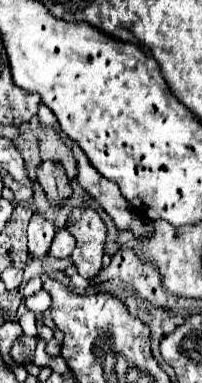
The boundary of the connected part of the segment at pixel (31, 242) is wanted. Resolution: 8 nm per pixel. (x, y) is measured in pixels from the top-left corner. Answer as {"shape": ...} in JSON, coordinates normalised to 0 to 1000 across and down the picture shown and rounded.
{"shape":[[[168,561],[139,587],[139,661],[168,676],[208,676],[218,666],[238,666],[267,608],[277,608],[277,598],[257,593],[248,577],[228,577],[198,561]]]}

